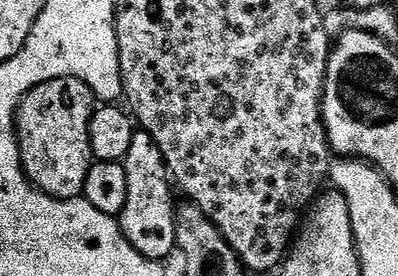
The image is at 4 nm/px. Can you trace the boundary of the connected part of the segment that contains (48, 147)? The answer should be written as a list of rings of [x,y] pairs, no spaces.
[[[59,78],[38,84],[38,88],[31,90],[16,110],[16,144],[20,147],[20,164],[28,181],[43,194],[52,198],[78,198],[83,195],[86,172],[90,172],[94,161],[88,135],[93,109],[94,95],[85,82],[77,78]]]

